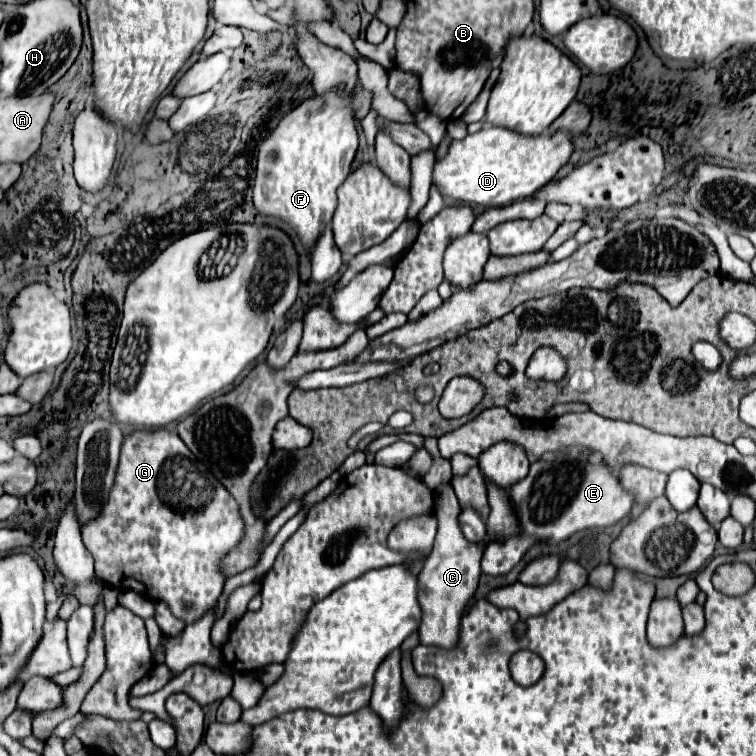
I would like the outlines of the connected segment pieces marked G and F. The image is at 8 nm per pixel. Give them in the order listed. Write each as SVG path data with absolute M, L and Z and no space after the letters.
M159 428L137 430L125 438L107 508L103 508L99 520L93 520L81 532L85 548L95 558L95 574L103 584L119 588L121 592L133 590L149 600L161 600L169 606L175 618L193 624L217 604L227 580L223 558L241 544L245 536L245 520L231 492L227 492L227 488L203 464L199 464L179 434Z
M341 88L335 92L327 92L327 96L315 96L311 100L301 102L295 110L291 110L279 126L273 130L271 136L267 136L259 148L259 160L257 160L257 174L255 174L255 186L253 186L253 204L257 210L257 216L275 216L291 226L291 230L301 240L303 248L311 254L315 248L315 242L325 232L327 224L333 218L333 212L337 208L337 188L345 182L345 178L351 174L351 162L357 152L359 140L357 140L357 128L355 118L351 110L351 100L343 98Z

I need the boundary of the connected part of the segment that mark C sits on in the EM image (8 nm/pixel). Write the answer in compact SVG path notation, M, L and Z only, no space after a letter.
M449 516L447 524L437 526L437 536L435 536L435 542L433 542L433 550L429 552L429 556L423 564L423 570L419 574L419 604L423 608L423 624L419 628L419 644L437 646L437 648L445 648L445 650L453 650L459 644L461 618L463 618L465 606L469 604L469 600L473 598L473 594L477 590L479 560L481 560L481 554L483 554L483 546L471 544L471 542L465 540L457 518L459 516Z

